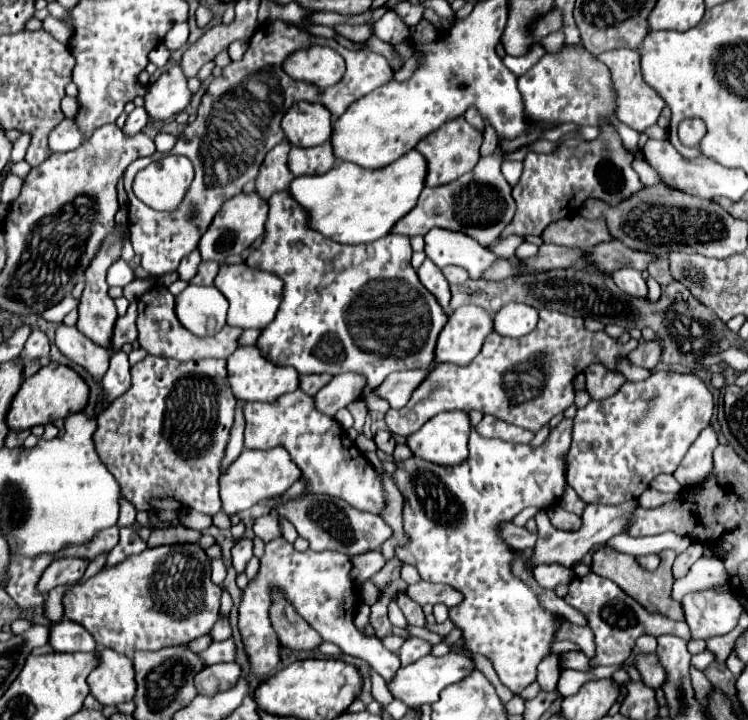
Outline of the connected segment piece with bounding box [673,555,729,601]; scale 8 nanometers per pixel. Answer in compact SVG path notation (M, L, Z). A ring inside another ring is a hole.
M699 557L689 573L683 577L683 579L677 579L675 581L675 591L673 591L673 597L679 601L685 593L689 591L699 591L699 589L711 589L713 585L717 583L727 583L729 577L727 577L727 571L723 567L723 563L719 559L713 561L713 557Z

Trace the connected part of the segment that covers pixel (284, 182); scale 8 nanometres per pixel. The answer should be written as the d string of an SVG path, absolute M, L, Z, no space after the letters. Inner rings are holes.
M281 141L279 145L273 147L271 153L267 153L259 175L255 179L255 191L261 195L263 201L269 201L273 193L285 191L293 179L293 175L287 169L287 155L289 155L291 145L287 141Z

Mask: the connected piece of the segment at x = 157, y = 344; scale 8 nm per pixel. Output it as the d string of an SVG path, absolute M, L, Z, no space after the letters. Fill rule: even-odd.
M161 285L151 287L149 291L145 291L139 299L139 317L137 317L137 325L139 325L139 345L149 353L149 355L159 355L159 357L171 357L171 359L179 359L179 361L191 361L191 359L227 359L229 353L233 353L233 349L237 347L237 339L241 335L239 329L225 325L217 335L211 337L195 337L191 335L177 319L173 307L175 307L175 297Z

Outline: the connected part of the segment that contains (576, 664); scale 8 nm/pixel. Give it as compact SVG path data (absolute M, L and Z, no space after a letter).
M565 651L561 653L559 657L563 657L563 669L571 667L571 669L583 669L583 671L589 671L589 659L585 657L583 651Z

